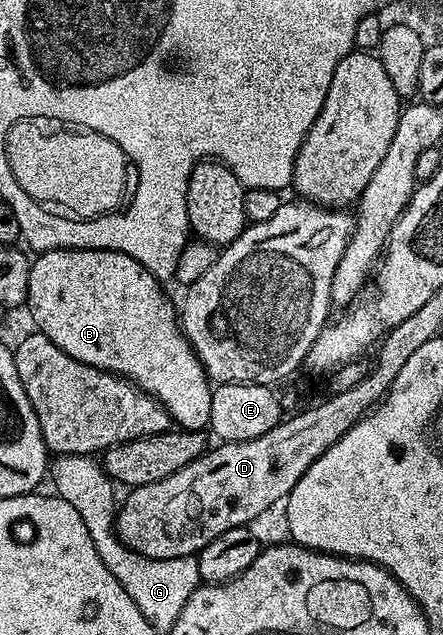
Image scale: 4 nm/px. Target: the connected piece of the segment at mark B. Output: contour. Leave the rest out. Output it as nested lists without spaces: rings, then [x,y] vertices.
[[[53,249],[47,253],[37,254],[31,260],[26,305],[28,306],[28,310],[30,309],[31,319],[38,324],[35,325],[37,332],[43,333],[48,339],[52,339],[52,343],[56,343],[56,347],[60,347],[60,351],[64,351],[64,355],[72,355],[72,359],[76,359],[80,363],[91,365],[97,369],[107,369],[110,373],[117,373],[125,377],[133,385],[137,385],[139,389],[144,390],[149,397],[155,397],[170,412],[171,418],[181,428],[202,431],[210,423],[212,382],[207,377],[206,369],[200,363],[200,359],[195,355],[194,348],[190,345],[190,340],[182,333],[180,313],[176,308],[175,302],[173,305],[166,298],[166,293],[162,289],[165,289],[163,282],[157,281],[136,259],[132,259],[120,251],[104,251],[103,249]]]

